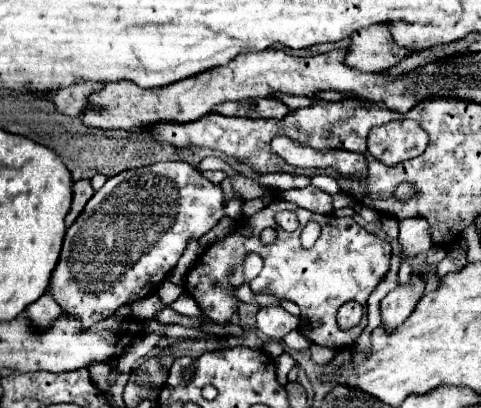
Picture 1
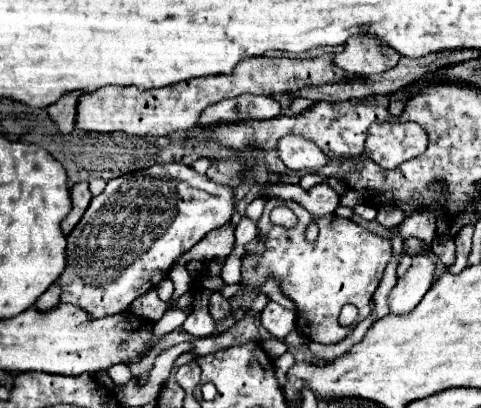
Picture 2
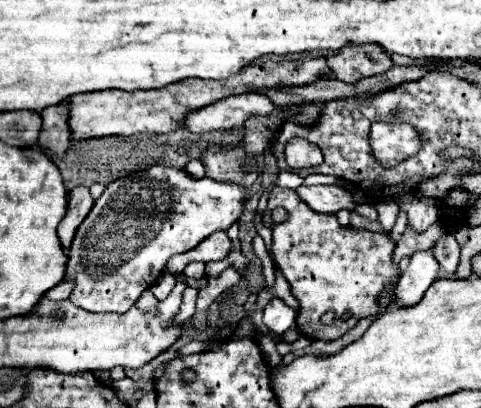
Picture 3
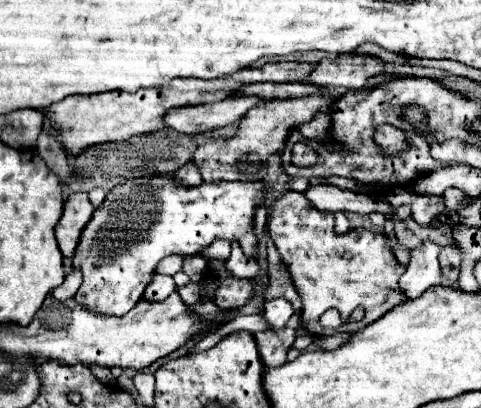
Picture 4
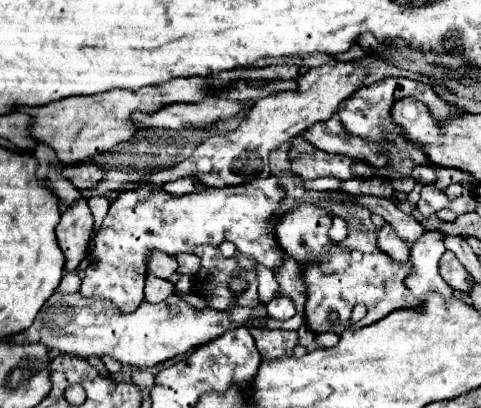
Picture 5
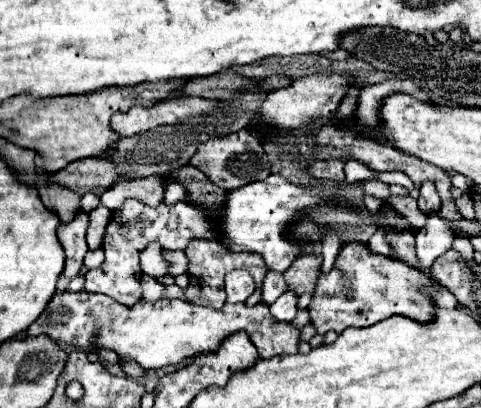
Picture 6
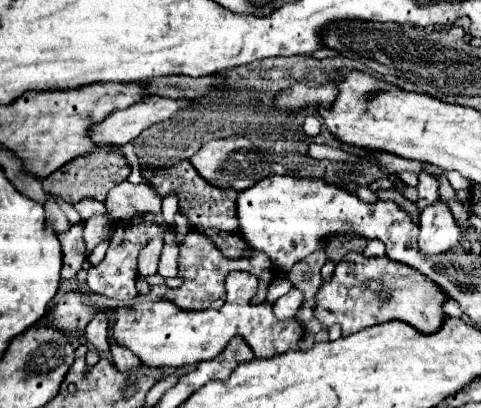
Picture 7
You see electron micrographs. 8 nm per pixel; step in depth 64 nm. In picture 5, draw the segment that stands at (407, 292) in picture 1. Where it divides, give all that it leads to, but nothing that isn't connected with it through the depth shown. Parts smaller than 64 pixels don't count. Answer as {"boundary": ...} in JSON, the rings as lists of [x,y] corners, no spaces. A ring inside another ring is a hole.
{"boundary":[[[428,232],[412,246],[410,252],[412,270],[404,278],[404,284],[412,292],[412,296],[422,298],[428,290],[436,290],[444,296],[452,296],[452,288],[442,280],[438,272],[438,260],[444,252],[446,246],[442,242],[440,232]]]}

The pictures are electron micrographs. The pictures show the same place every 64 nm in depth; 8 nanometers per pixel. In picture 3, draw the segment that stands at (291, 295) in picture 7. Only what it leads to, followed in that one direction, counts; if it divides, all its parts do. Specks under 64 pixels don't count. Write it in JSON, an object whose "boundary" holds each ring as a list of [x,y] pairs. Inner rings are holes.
{"boundary":[[[272,298],[264,308],[264,324],[276,336],[282,336],[296,322],[296,310],[284,304],[280,298]]]}

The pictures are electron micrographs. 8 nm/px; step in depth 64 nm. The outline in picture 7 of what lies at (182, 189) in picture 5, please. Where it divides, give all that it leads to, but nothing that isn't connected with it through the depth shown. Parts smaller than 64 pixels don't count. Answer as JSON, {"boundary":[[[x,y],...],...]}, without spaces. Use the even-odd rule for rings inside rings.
{"boundary":[[[170,192],[170,194],[164,196],[164,200],[162,200],[162,214],[164,214],[166,222],[172,222],[176,212],[178,212],[178,194],[176,194],[176,192]]]}

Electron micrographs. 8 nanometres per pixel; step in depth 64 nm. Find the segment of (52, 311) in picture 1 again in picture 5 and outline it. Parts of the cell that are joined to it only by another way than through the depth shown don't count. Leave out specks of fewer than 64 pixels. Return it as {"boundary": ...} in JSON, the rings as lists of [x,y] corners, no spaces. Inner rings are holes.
{"boundary":[[[80,266],[74,270],[74,272],[68,272],[64,278],[62,278],[62,282],[60,282],[60,286],[58,286],[58,294],[74,294],[74,292],[78,292],[78,288],[80,288],[80,282],[82,282],[82,270],[80,270]]]}

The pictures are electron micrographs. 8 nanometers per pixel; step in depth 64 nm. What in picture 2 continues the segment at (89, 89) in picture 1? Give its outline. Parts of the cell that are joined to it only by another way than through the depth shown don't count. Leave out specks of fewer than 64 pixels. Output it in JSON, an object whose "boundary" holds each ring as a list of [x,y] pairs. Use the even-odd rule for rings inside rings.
{"boundary":[[[86,90],[66,92],[58,102],[54,102],[52,106],[48,106],[48,114],[52,116],[52,120],[56,120],[56,124],[60,126],[62,132],[72,132],[74,122],[76,122],[78,98],[80,98],[84,92],[86,92]]]}

